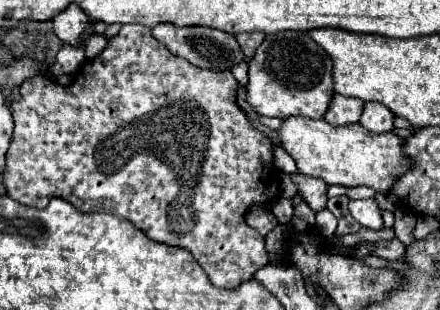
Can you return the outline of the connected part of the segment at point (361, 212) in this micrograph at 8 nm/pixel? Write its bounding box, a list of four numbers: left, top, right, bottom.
[350,200,384,230]

